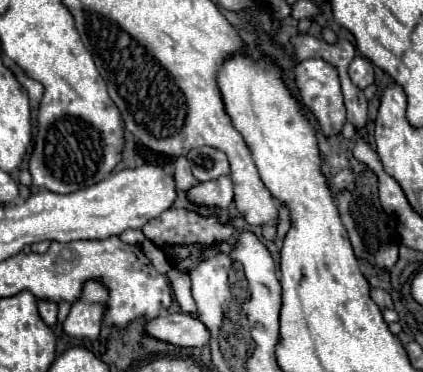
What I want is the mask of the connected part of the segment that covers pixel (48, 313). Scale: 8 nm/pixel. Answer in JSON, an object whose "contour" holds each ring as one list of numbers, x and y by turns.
{"contour":[[39,301,37,307,39,307,39,315,45,321,45,325,53,327,57,323,57,305,51,301]]}

